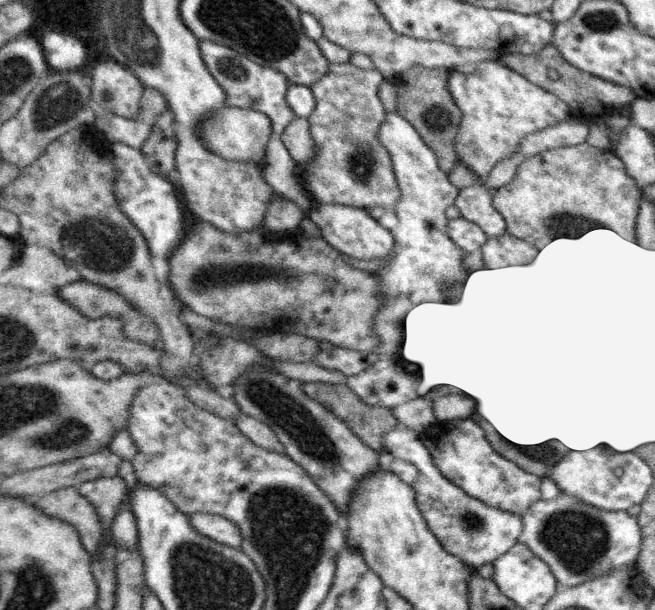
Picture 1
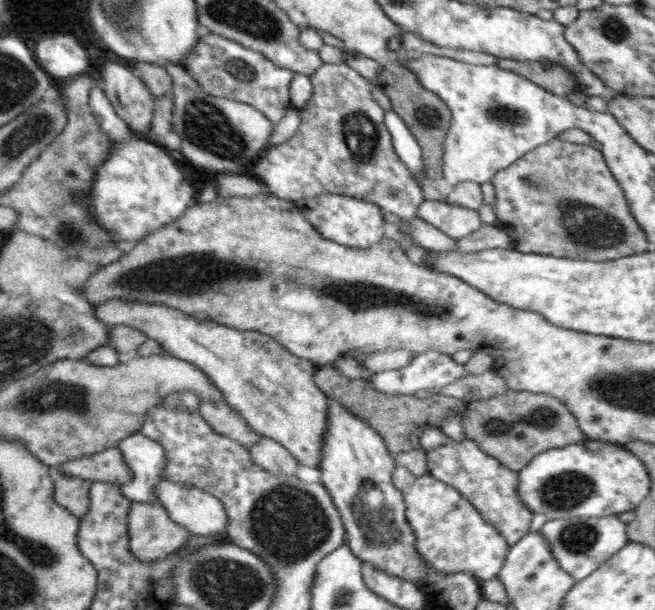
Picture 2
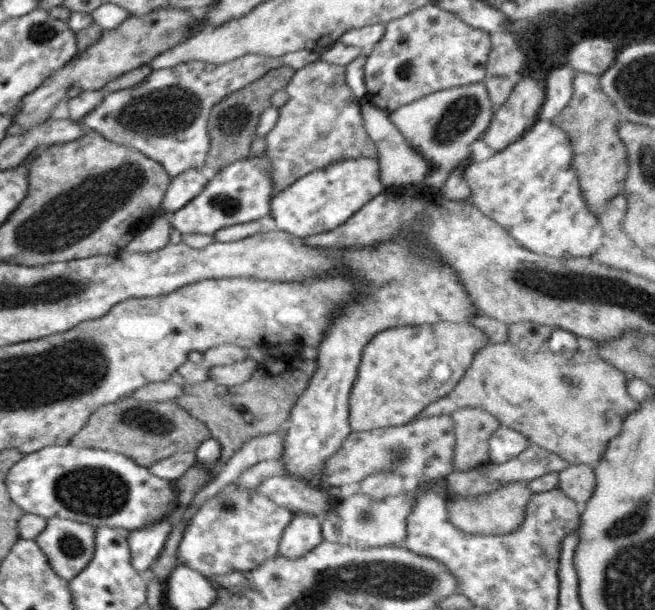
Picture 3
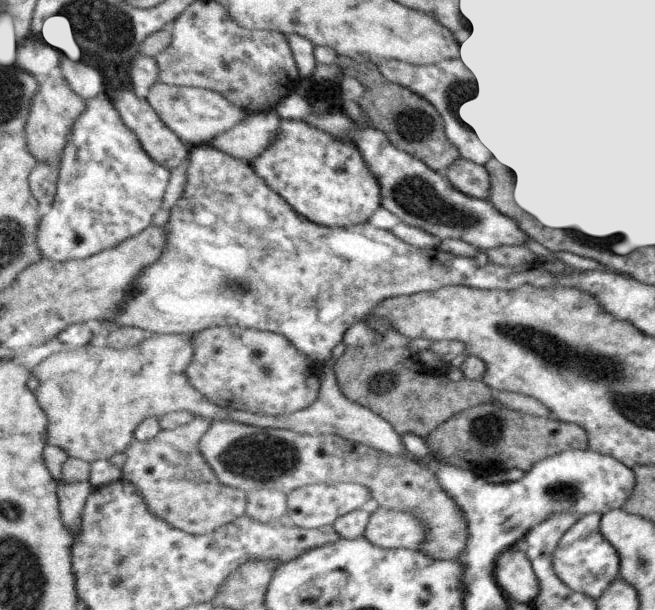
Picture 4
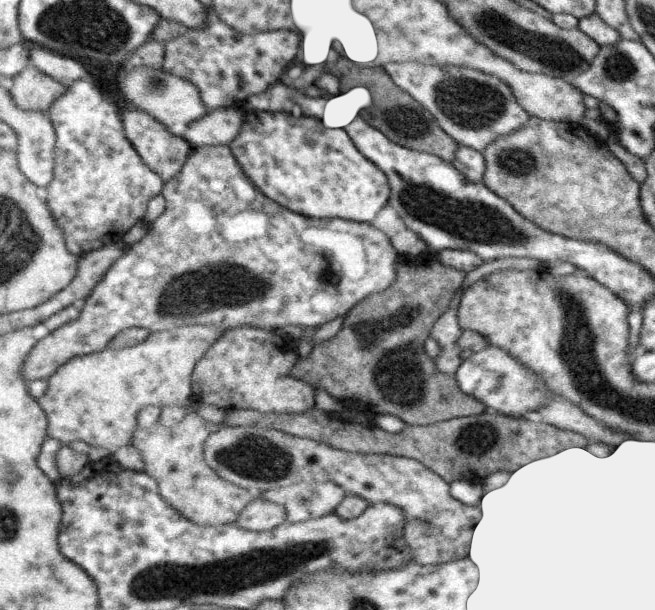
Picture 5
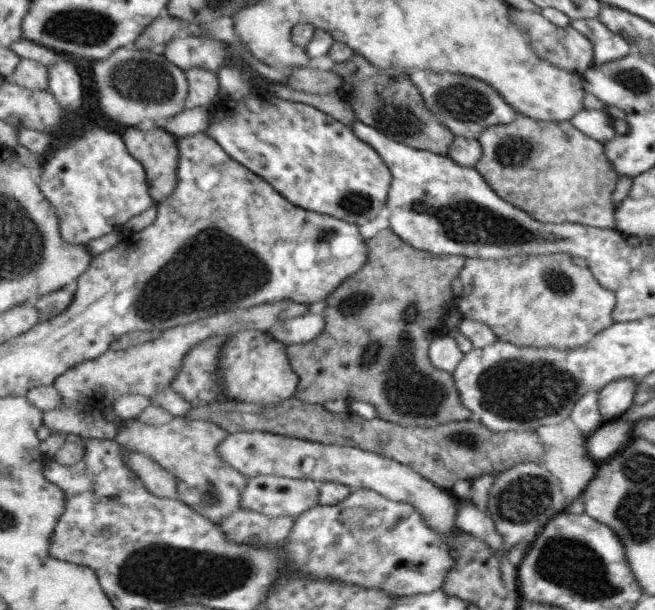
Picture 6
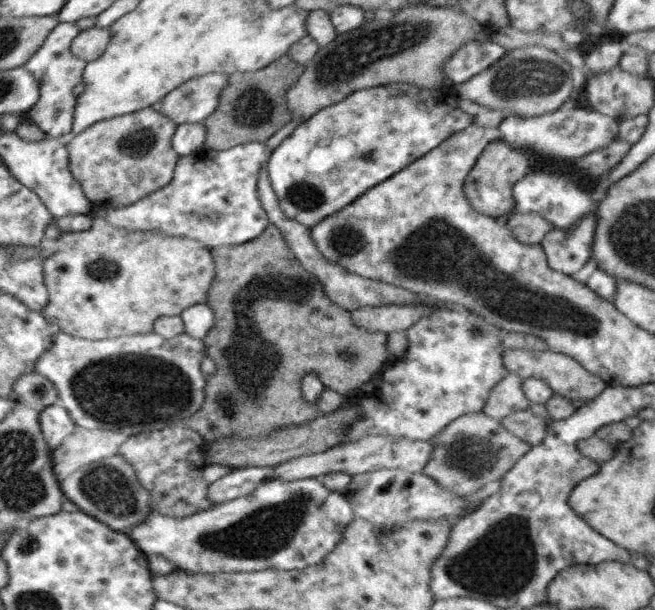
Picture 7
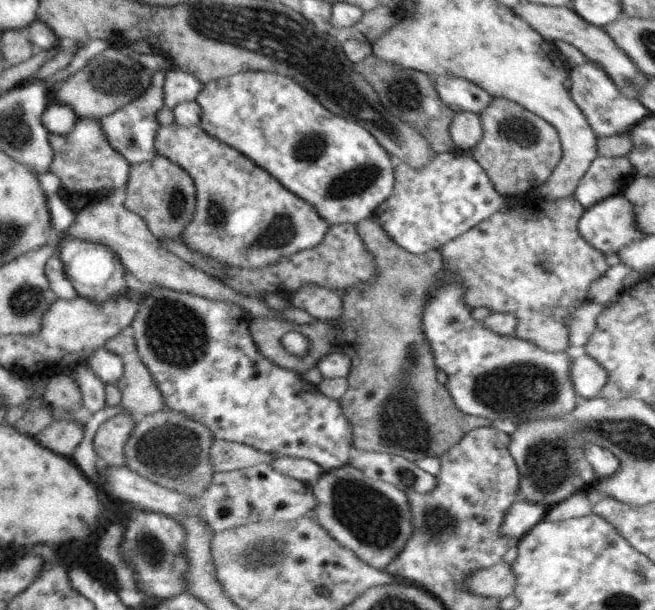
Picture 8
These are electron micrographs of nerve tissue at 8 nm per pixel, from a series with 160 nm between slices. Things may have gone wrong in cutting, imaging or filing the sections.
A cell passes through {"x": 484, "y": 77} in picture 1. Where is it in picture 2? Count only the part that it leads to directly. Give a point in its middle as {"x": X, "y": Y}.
{"x": 496, "y": 117}

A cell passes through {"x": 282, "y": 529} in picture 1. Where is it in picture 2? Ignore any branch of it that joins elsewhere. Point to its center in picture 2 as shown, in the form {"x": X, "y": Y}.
{"x": 294, "y": 526}

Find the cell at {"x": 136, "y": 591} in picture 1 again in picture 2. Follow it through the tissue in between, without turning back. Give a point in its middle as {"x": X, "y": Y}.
{"x": 154, "y": 533}

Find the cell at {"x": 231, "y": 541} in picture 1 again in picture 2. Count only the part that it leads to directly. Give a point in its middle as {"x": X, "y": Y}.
{"x": 203, "y": 513}

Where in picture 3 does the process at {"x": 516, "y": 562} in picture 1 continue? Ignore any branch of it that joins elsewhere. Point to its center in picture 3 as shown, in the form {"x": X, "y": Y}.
{"x": 109, "y": 591}

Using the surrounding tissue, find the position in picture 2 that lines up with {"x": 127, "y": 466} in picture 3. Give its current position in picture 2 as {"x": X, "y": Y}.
{"x": 527, "y": 466}

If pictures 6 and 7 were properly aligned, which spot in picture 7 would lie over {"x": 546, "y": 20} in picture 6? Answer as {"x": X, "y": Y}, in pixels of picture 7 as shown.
{"x": 108, "y": 20}

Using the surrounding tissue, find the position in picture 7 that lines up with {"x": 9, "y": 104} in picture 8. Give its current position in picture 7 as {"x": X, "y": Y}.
{"x": 645, "y": 104}

